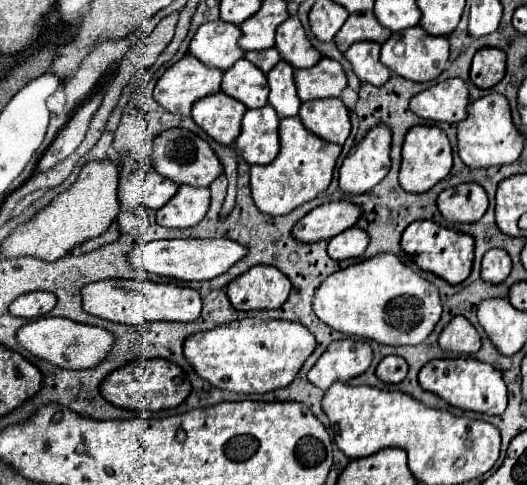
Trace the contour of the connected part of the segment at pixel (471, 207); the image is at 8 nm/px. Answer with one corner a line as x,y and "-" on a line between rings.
458,184
440,192
436,204
446,222
478,222
488,208
488,196
478,184

